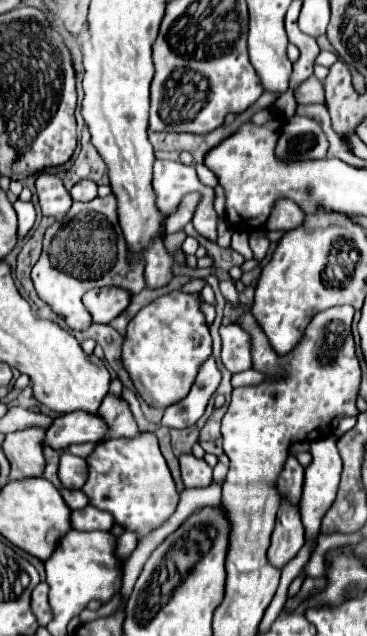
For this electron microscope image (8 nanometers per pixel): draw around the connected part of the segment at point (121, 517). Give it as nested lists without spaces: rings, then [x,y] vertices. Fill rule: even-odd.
[[[139,432],[133,438],[115,438],[97,442],[95,450],[87,456],[89,480],[83,492],[89,496],[89,504],[113,514],[115,522],[125,530],[133,530],[141,536],[159,528],[177,508],[179,494],[159,450],[159,440],[153,432]]]

